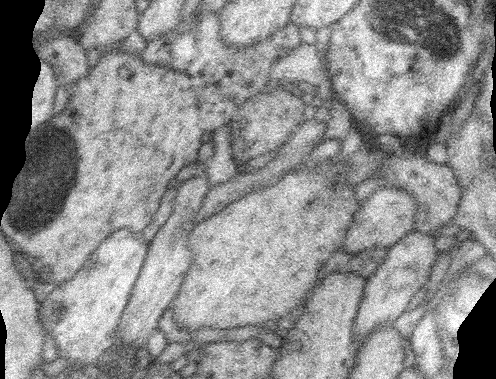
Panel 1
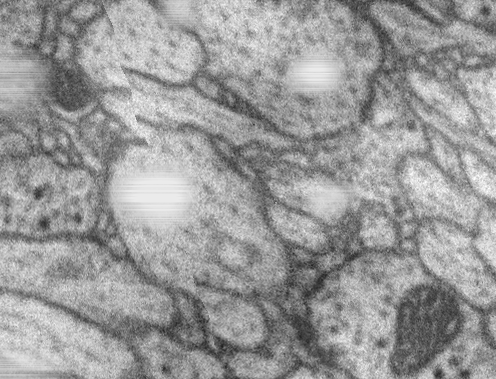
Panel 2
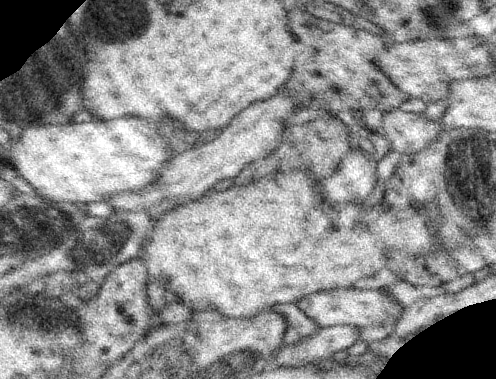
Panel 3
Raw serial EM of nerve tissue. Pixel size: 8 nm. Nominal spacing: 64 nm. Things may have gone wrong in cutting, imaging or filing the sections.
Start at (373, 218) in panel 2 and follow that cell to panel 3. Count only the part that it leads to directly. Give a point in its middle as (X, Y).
(404, 131)

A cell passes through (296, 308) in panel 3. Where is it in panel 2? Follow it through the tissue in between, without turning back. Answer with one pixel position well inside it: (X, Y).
(192, 329)

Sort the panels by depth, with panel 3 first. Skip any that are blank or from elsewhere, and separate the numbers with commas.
3, 2, 1

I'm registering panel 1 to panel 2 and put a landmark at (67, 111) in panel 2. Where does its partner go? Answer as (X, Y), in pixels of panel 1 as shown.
(142, 363)

